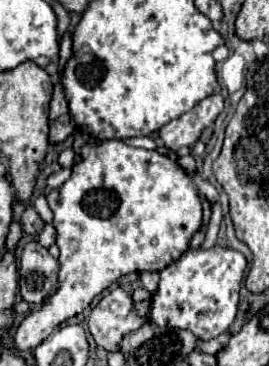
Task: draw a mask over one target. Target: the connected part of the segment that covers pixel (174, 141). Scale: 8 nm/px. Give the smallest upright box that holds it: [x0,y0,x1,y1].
[160,94,224,150]

